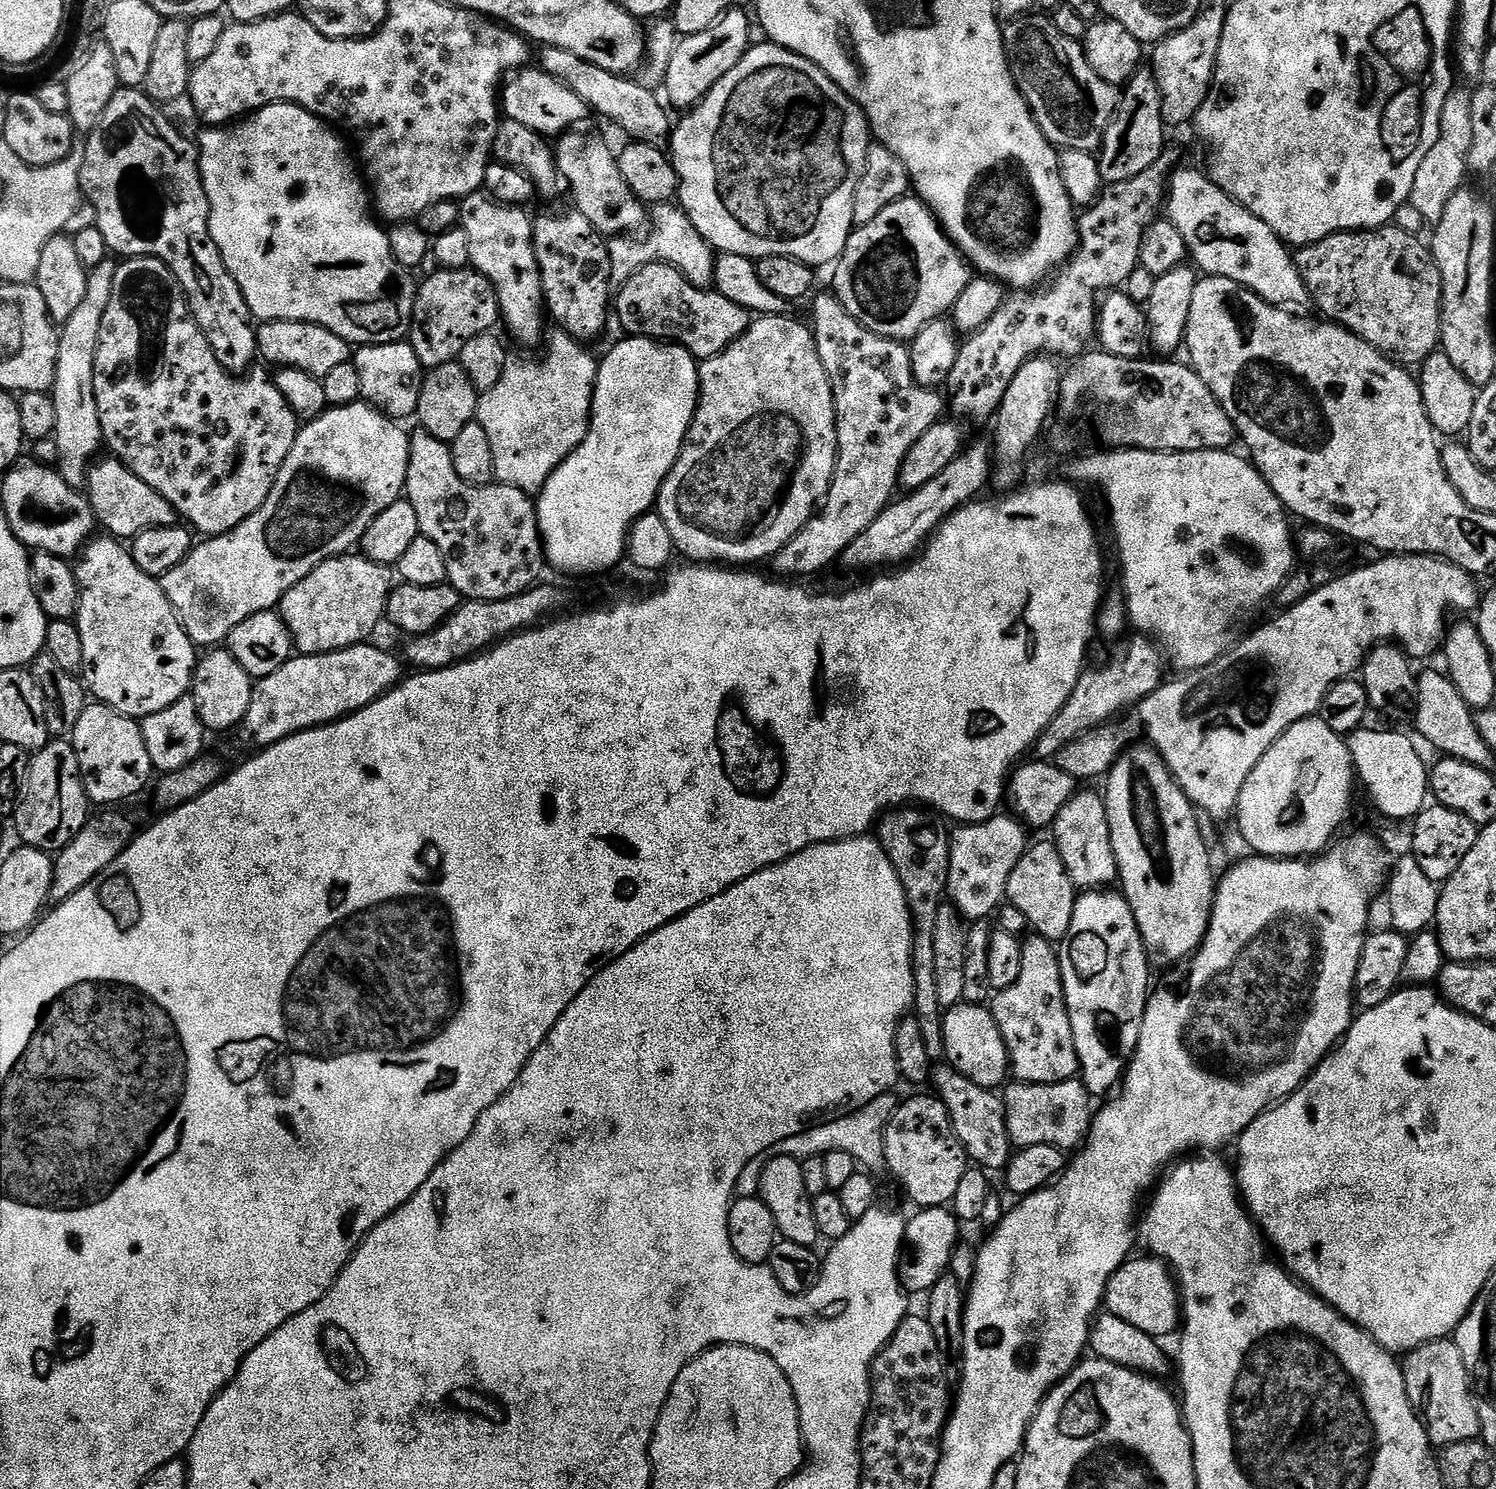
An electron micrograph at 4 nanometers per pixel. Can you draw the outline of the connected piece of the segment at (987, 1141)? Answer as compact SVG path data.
M951 1066L937 1067L930 1080L933 1085L936 1083L935 1095L946 1106L952 1128L969 1161L992 1174L1007 1168L1014 1145L1008 1137L1003 1099L993 1089L978 1086L978 1082L970 1082L970 1078Z

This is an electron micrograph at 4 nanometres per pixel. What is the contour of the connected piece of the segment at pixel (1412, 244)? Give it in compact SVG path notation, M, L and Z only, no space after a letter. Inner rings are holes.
M1395 226L1382 228L1370 228L1358 232L1335 232L1333 236L1322 238L1322 242L1307 244L1305 248L1295 253L1296 269L1302 276L1302 282L1308 288L1311 303L1320 307L1321 317L1327 318L1331 323L1339 324L1342 328L1355 334L1358 338L1365 340L1370 346L1374 346L1383 356L1396 361L1401 366L1419 366L1425 358L1440 348L1440 307L1442 306L1442 278L1438 266L1434 262L1429 245L1424 244L1419 235L1404 232Z

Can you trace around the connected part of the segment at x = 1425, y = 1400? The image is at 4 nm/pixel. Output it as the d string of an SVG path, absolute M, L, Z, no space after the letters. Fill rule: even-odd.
M1455 1339L1435 1340L1429 1344L1423 1344L1421 1348L1412 1349L1403 1357L1402 1367L1410 1406L1416 1411L1416 1416L1422 1422L1428 1440L1433 1446L1441 1449L1454 1442L1466 1442L1480 1436L1480 1419L1476 1409L1476 1397L1472 1394L1472 1385L1466 1374L1466 1366L1462 1362L1462 1354L1458 1350Z

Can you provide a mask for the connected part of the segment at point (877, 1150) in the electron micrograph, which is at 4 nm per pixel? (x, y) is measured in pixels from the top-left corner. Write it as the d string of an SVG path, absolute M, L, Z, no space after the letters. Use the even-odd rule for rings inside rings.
M889 1094L874 1098L868 1108L861 1112L851 1112L849 1116L840 1116L837 1120L829 1120L827 1124L819 1124L799 1138L788 1140L788 1156L803 1158L805 1156L823 1156L826 1152L842 1150L842 1154L850 1154L858 1161L861 1169L869 1173L883 1173L884 1167L884 1131L890 1118L896 1112L897 1097Z

